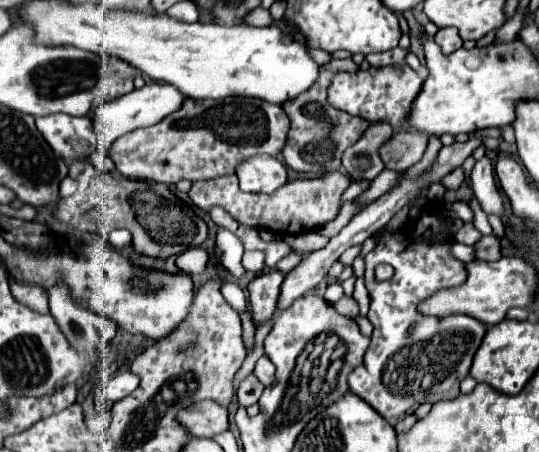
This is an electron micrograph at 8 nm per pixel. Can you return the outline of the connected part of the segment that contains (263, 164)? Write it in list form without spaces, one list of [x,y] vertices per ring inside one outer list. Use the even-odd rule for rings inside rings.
[[[253,155],[235,169],[239,185],[249,193],[273,193],[287,181],[285,165],[271,155]]]

